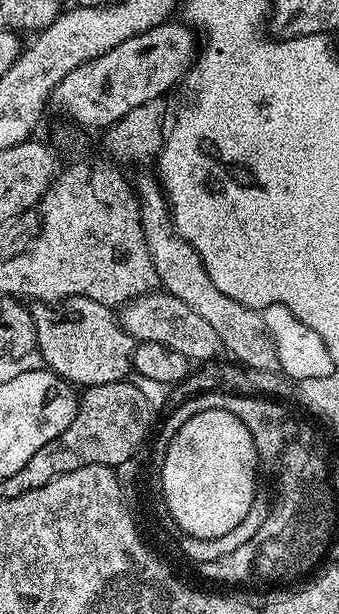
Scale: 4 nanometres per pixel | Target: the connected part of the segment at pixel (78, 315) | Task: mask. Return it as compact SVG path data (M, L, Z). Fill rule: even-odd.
M70 297L67 301L59 302L55 305L52 303L36 303L31 306L32 318L34 319L34 327L36 328L36 349L39 352L48 353L48 361L46 361L47 368L52 372L57 373L61 379L71 383L76 387L87 387L89 385L101 385L102 383L114 383L115 381L123 381L129 376L132 369L132 350L134 342L132 336L124 330L120 325L120 318L109 306L98 303L89 297Z

